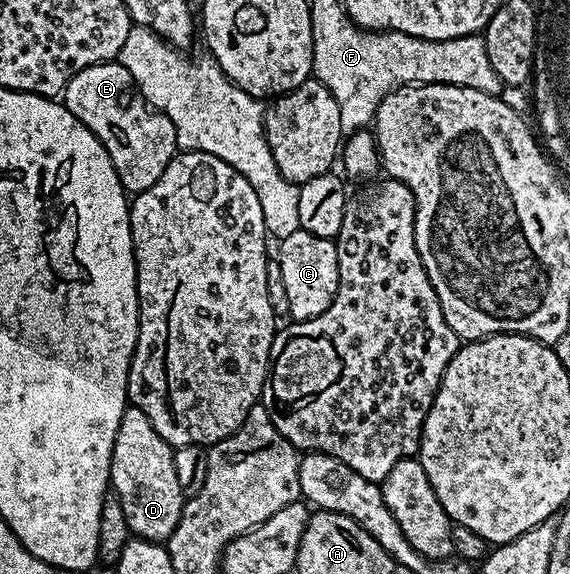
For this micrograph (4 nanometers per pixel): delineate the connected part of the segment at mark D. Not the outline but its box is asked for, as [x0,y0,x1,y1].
[109,406,187,544]

